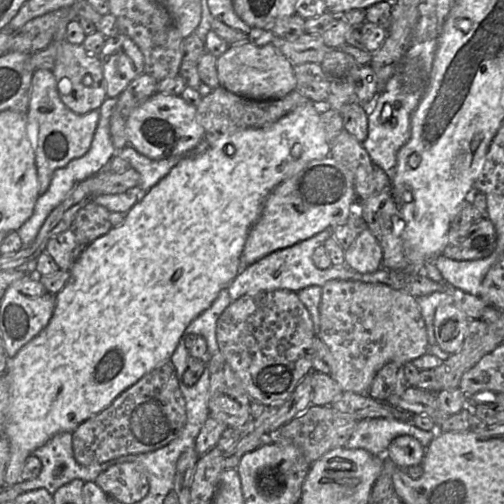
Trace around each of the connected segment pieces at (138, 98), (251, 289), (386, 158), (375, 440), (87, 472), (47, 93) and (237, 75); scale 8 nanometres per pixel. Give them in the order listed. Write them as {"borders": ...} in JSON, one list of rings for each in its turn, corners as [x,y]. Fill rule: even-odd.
{"borders":[[[[144,72],[117,97],[117,104],[110,119],[110,133],[118,151],[128,145],[126,122],[130,113],[157,92],[158,83],[157,79]]],[[[326,229],[313,237],[301,241],[293,246],[272,252],[255,263],[242,267],[239,274],[228,286],[229,296],[232,301],[243,295],[254,295],[260,291],[273,291],[277,289],[288,289],[298,294],[299,299],[310,313],[314,333],[319,336],[320,332],[320,312],[319,306],[322,296],[322,286],[329,280],[354,280],[360,281],[360,276],[365,275],[343,266],[331,266],[328,269],[319,269],[314,265],[314,250],[332,236],[331,229]]],[[[388,85],[377,96],[374,103],[367,108],[368,135],[362,143],[367,150],[373,165],[387,173],[391,173],[397,164],[397,153],[409,140],[408,130],[396,128],[396,120],[391,115],[382,117],[385,105],[390,105],[390,91]],[[393,126],[395,129],[393,130]]],[[[368,418],[360,420],[345,445],[349,449],[365,449],[384,457],[391,441],[401,435],[410,435],[427,448],[435,436],[435,431],[424,431],[411,421],[399,421],[392,418]]],[[[71,432],[54,435],[44,445],[35,449],[32,455],[41,460],[41,472],[34,479],[20,481],[21,487],[24,492],[44,488],[51,495],[74,479],[95,482],[99,474],[111,465],[128,462],[128,459],[120,456],[104,463],[80,465],[74,457]]],[[[35,70],[32,77],[27,132],[35,145],[35,129],[39,127],[35,149],[35,164],[39,181],[39,196],[49,188],[56,169],[66,166],[71,160],[85,155],[92,144],[100,119],[99,109],[87,114],[77,114],[68,108],[60,98],[57,81],[51,70]]],[[[249,40],[231,45],[218,57],[217,71],[221,86],[247,99],[281,99],[296,89],[294,65],[271,44],[258,46]]]]}

